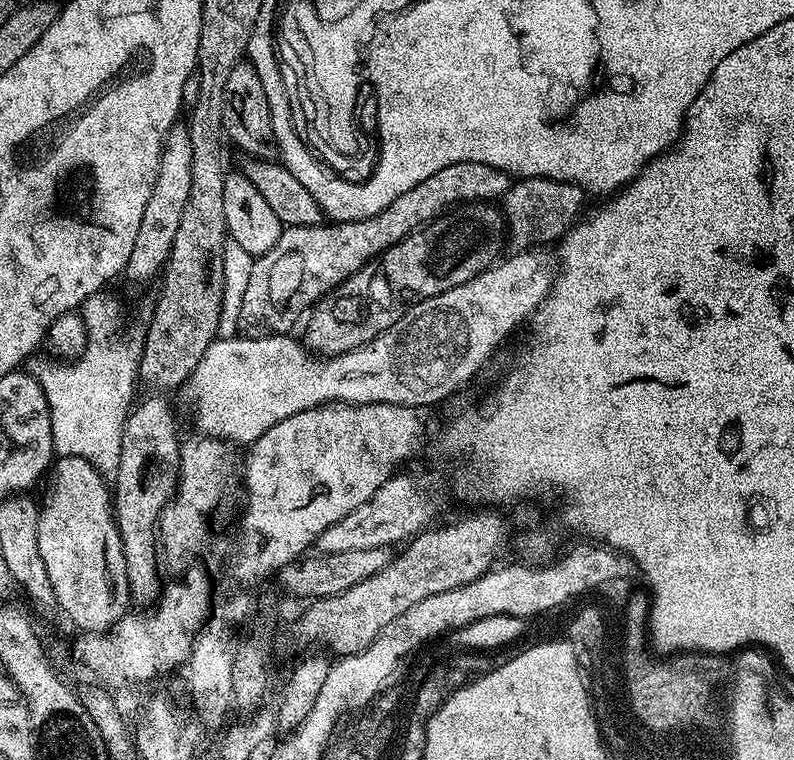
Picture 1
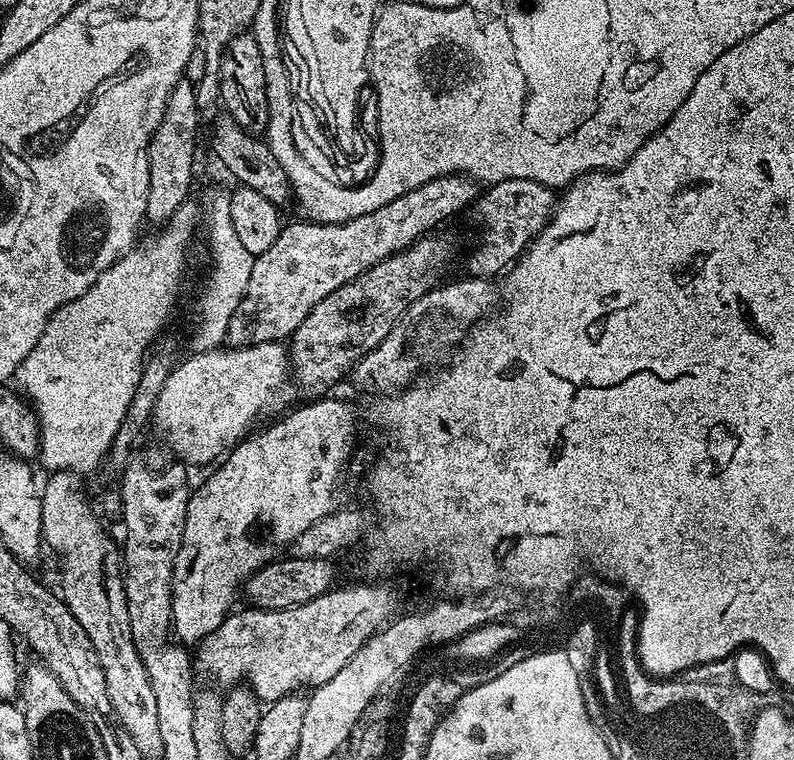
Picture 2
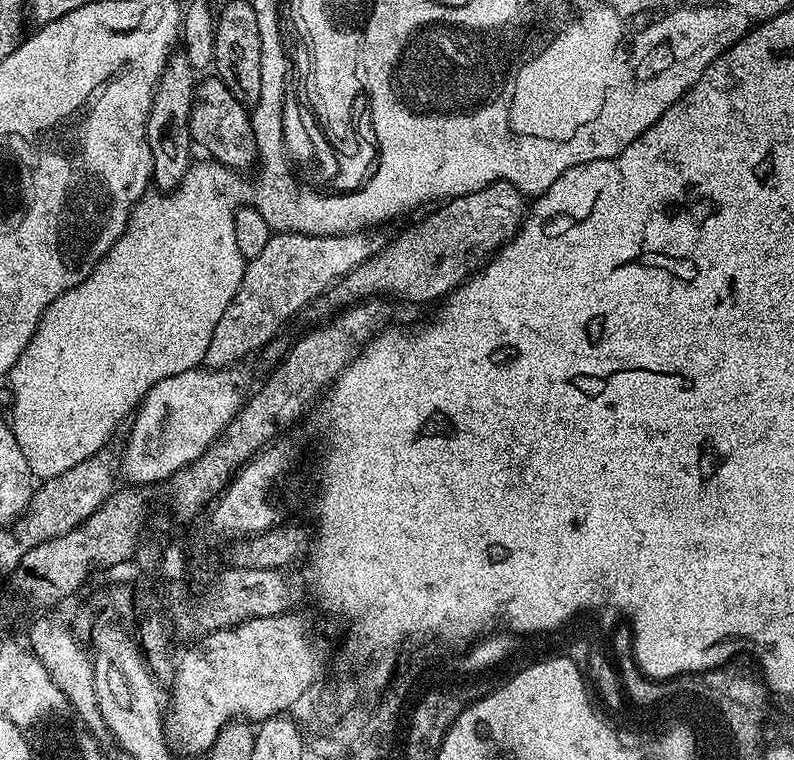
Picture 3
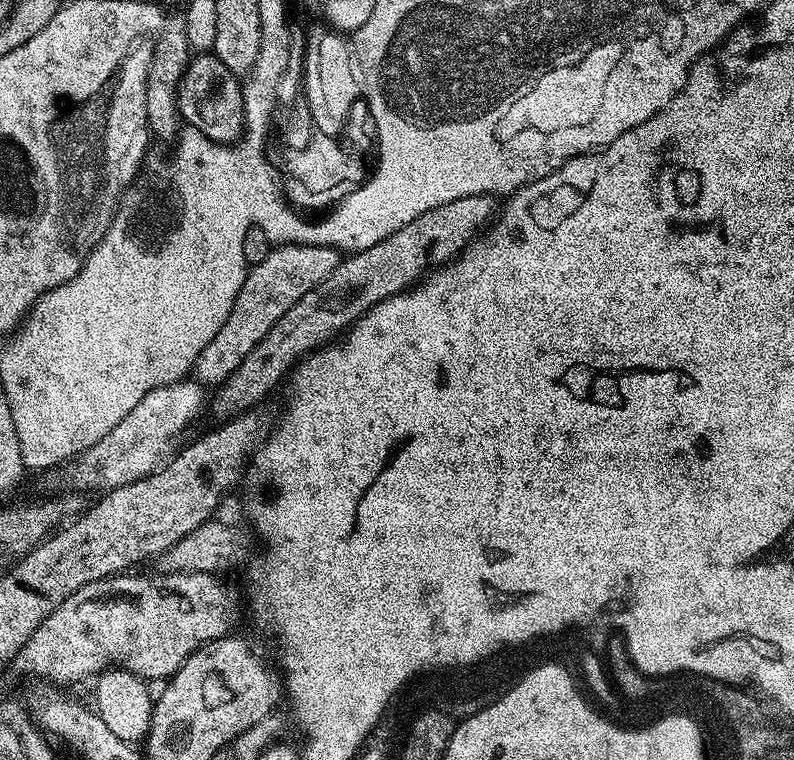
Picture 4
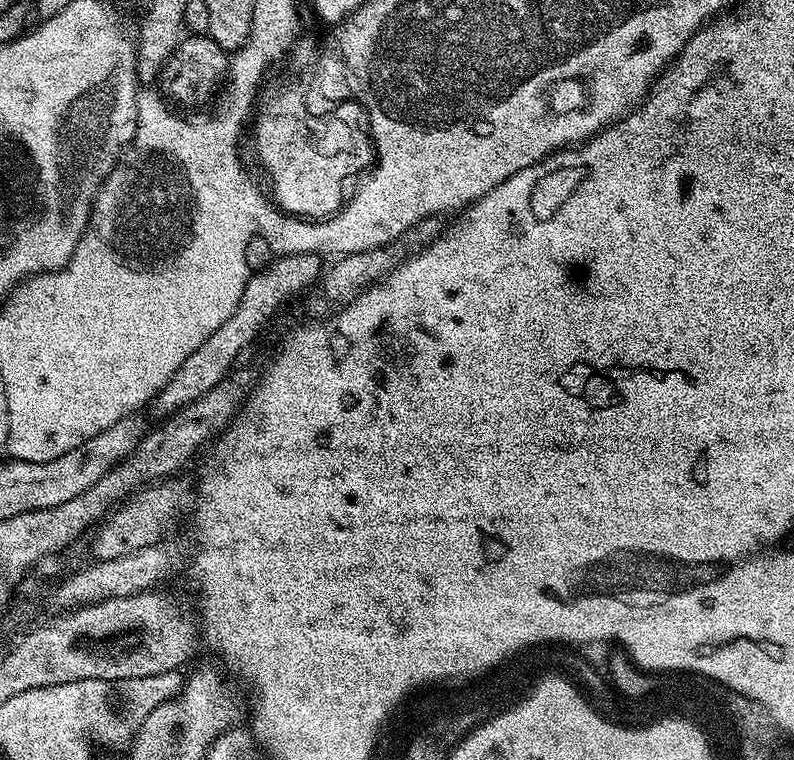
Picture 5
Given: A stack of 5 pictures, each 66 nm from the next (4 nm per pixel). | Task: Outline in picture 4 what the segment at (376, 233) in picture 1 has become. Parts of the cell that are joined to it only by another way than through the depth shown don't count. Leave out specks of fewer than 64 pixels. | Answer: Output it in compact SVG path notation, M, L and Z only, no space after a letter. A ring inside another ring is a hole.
M281 244L273 247L266 258L256 260L251 265L242 282L242 290L232 307L232 313L222 322L218 334L210 338L206 350L198 354L195 364L192 365L191 375L201 385L219 386L223 384L238 366L242 366L242 358L270 334L270 326L302 298L318 282L322 282L339 266L341 253L330 246L310 246L309 244Z

